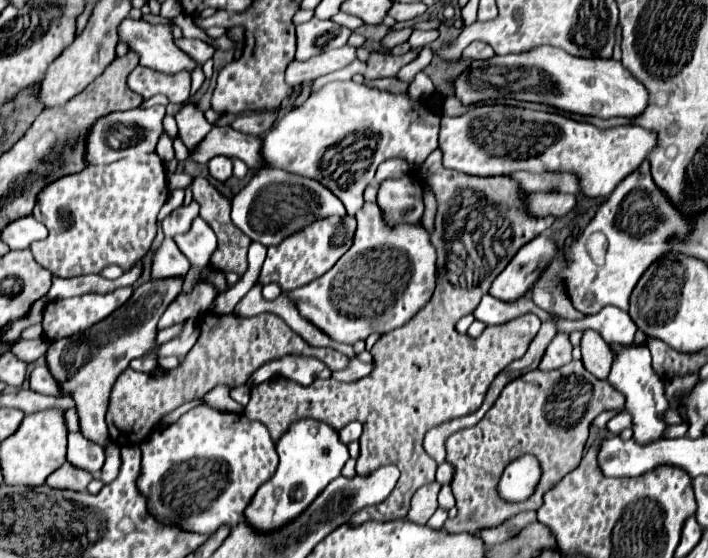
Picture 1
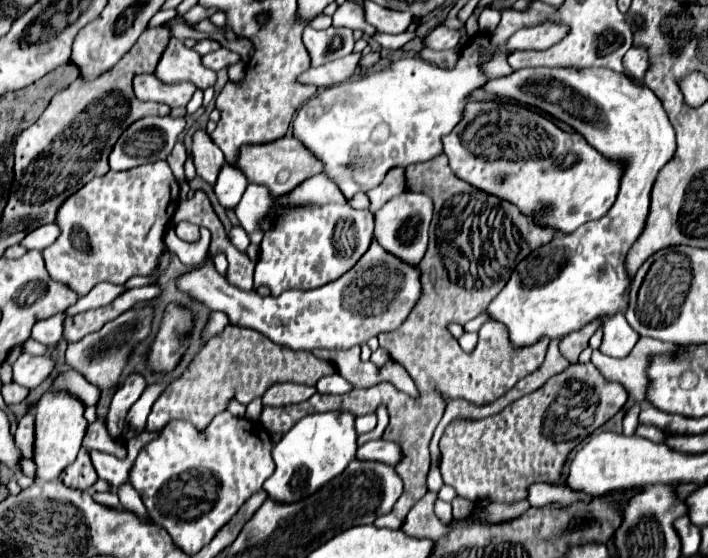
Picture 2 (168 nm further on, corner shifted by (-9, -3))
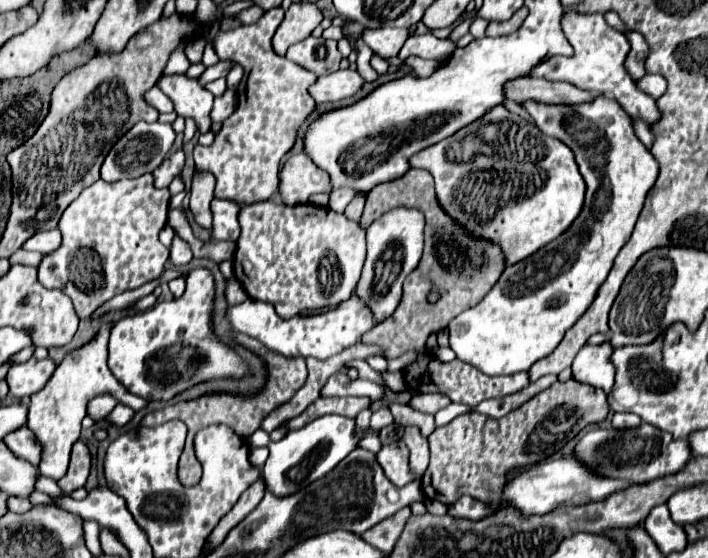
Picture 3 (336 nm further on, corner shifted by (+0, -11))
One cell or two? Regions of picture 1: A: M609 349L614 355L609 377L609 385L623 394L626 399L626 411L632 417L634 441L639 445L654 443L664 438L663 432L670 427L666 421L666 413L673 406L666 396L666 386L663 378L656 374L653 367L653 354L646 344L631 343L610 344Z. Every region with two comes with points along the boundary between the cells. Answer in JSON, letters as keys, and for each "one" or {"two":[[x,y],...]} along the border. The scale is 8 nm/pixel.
{"A":"one"}

